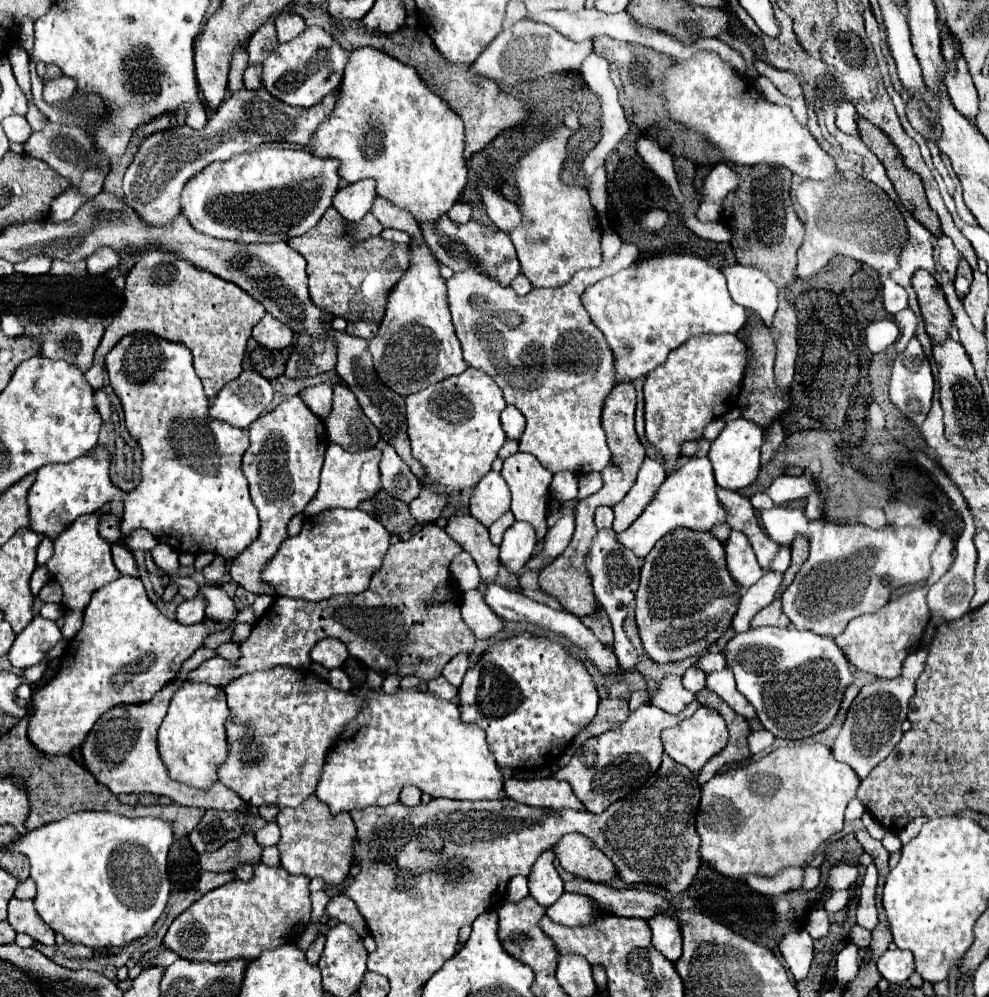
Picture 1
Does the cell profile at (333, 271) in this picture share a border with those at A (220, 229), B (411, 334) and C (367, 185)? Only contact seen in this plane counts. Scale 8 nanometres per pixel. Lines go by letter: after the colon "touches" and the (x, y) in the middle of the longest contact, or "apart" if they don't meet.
A: touches (312, 227)
B: touches (395, 284)
C: touches (340, 214)

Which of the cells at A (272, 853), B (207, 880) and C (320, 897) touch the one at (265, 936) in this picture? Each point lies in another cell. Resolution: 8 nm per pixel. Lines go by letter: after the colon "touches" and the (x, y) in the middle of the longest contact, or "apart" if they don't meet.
A: touches (270, 865)
B: touches (218, 887)
C: touches (310, 908)

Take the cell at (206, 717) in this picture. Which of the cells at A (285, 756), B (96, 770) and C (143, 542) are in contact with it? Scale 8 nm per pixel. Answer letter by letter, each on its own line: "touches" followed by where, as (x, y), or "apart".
A: touches (225, 731)
B: touches (161, 758)
C: apart

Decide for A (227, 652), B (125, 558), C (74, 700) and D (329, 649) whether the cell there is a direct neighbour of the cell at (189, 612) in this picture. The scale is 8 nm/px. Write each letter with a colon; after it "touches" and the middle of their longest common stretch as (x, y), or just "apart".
A: apart
B: apart
C: touches (187, 624)
D: apart

